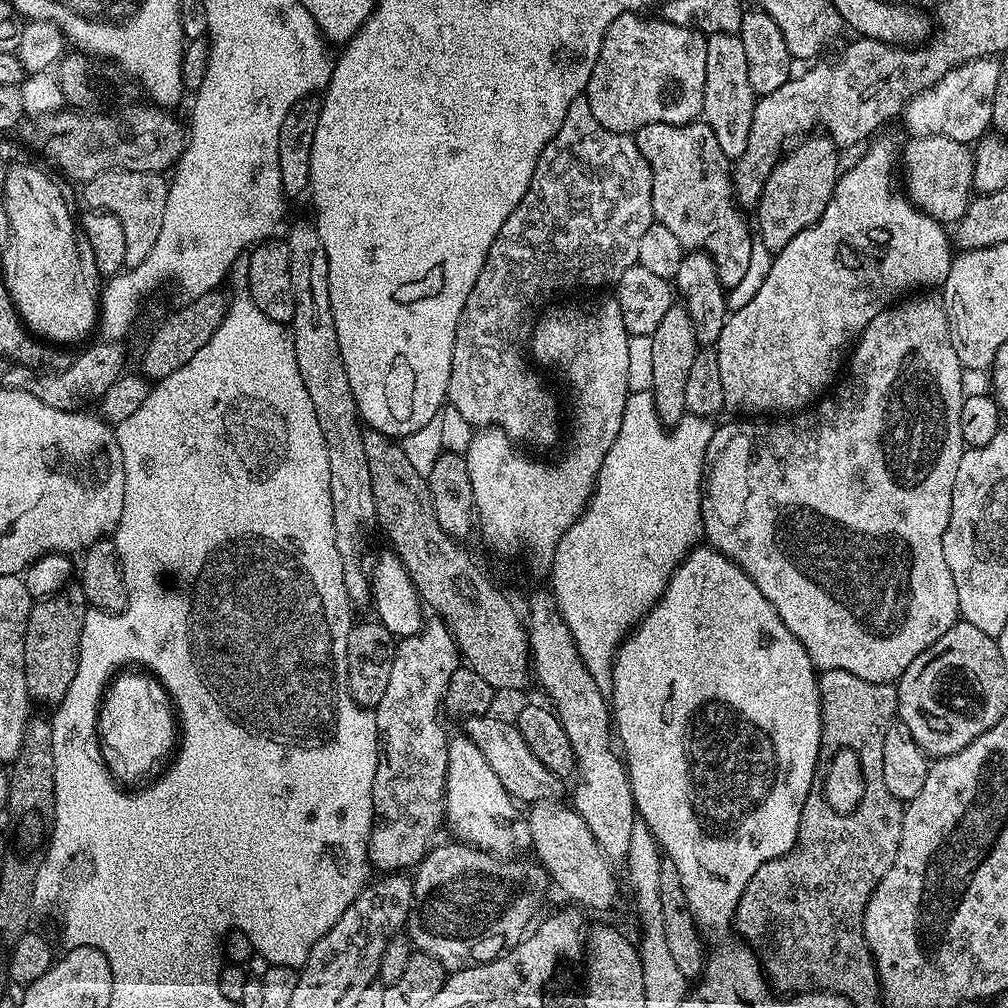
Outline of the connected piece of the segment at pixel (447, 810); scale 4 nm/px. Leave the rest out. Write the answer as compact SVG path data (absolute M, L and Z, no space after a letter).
M453 735L448 741L448 761L446 762L446 784L444 786L444 820L446 828L453 832L455 839L461 844L470 844L473 848L481 848L484 852L491 852L494 856L505 858L515 857L523 848L527 849L532 843L527 819L519 812L517 801L498 782L498 774L490 770L490 762L482 758L482 750L474 746L467 736Z

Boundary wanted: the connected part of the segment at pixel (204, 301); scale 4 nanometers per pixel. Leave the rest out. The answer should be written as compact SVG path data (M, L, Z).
M220 290L204 293L196 299L189 299L177 312L172 312L152 332L148 345L144 348L144 357L140 360L139 371L149 381L155 382L166 378L174 370L186 366L198 350L206 344L224 320L224 314L228 311L229 301L224 300Z

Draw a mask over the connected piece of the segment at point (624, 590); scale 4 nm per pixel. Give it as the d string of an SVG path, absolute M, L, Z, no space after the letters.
M633 391L622 414L618 438L610 446L606 462L602 462L588 507L562 534L554 550L550 592L556 602L556 611L566 622L586 670L601 690L612 683L612 664L624 637L659 602L674 570L701 543L704 535L702 489L713 431L714 424L709 417L691 414L667 428L660 421L651 391Z

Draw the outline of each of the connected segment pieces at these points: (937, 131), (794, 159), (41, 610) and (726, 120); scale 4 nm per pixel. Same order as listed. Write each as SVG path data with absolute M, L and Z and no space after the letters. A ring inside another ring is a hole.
M971 60L946 74L934 86L922 90L904 107L902 121L912 136L945 136L972 146L992 128L994 90L998 86L1000 60Z
M816 134L801 139L780 157L754 208L758 239L766 244L771 253L781 252L790 238L802 234L802 230L811 228L818 218L822 218L842 171L839 154L838 145L831 138Z
M73 582L58 594L33 603L24 635L24 673L28 695L40 704L55 706L66 698L74 674L78 674L82 626L90 618L90 605L79 583Z
M714 32L706 39L706 86L704 87L704 123L714 130L722 154L735 158L742 154L750 138L752 115L758 97L750 86L750 73L746 67L746 50L739 35L734 32Z

